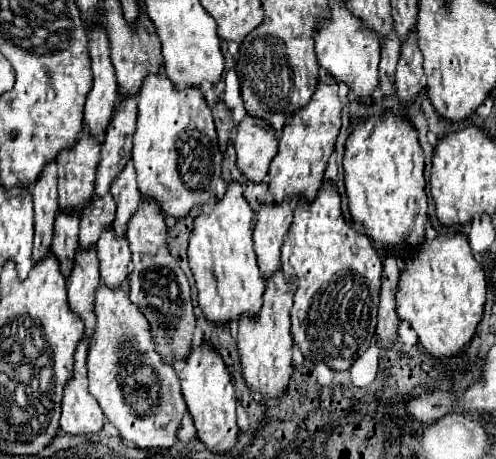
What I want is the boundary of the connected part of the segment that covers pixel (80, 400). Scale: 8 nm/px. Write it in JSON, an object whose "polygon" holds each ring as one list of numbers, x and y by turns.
{"polygon":[[80,341,74,355,72,379,68,379,62,397,60,429,66,433,98,433,104,423,100,405,88,391,86,379,86,343]]}

